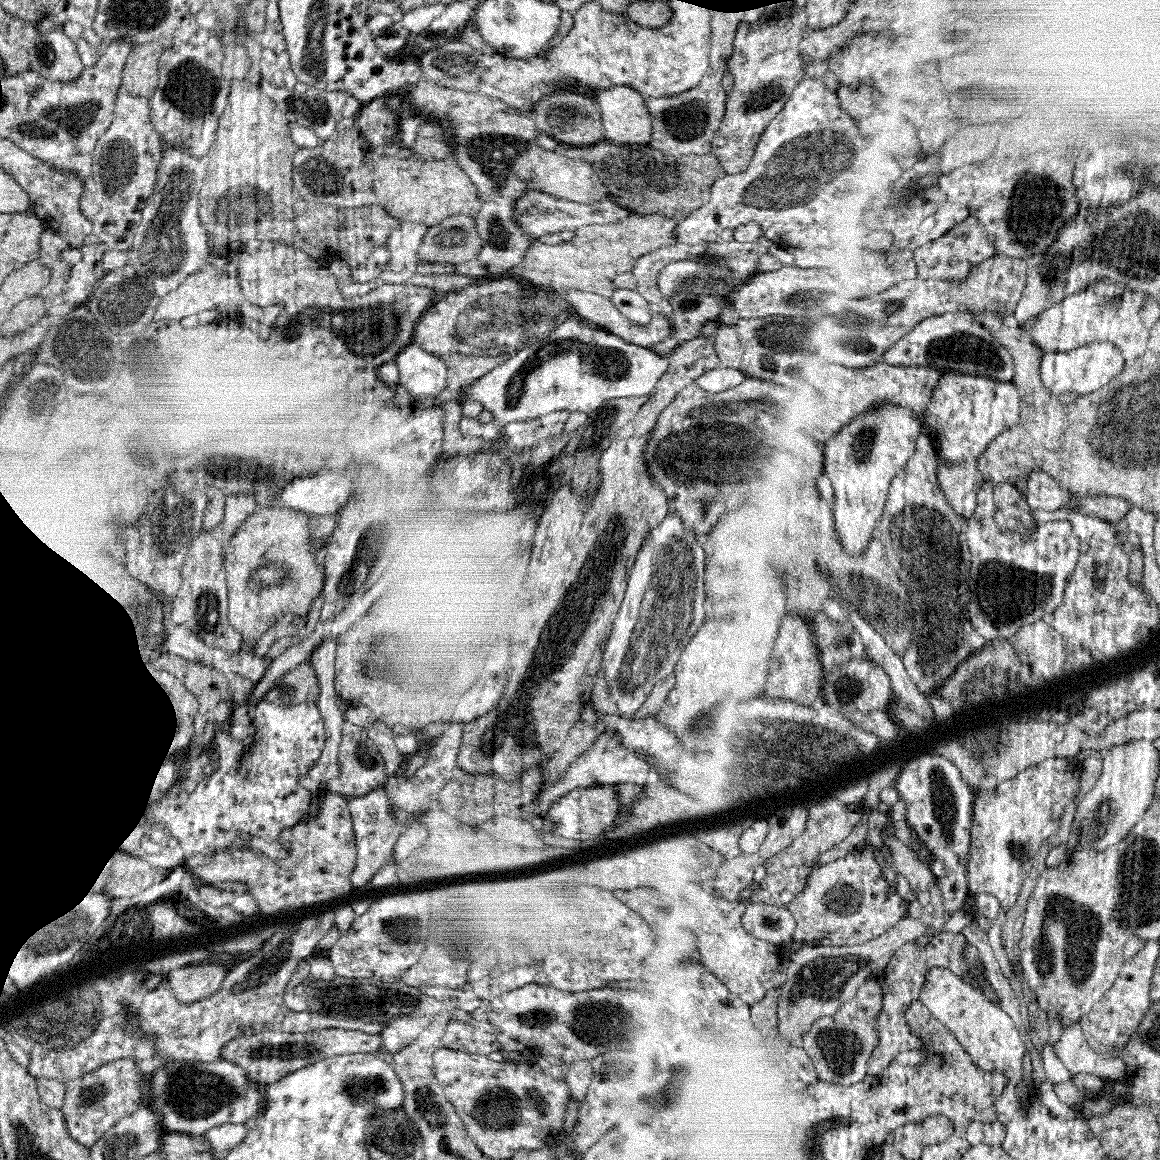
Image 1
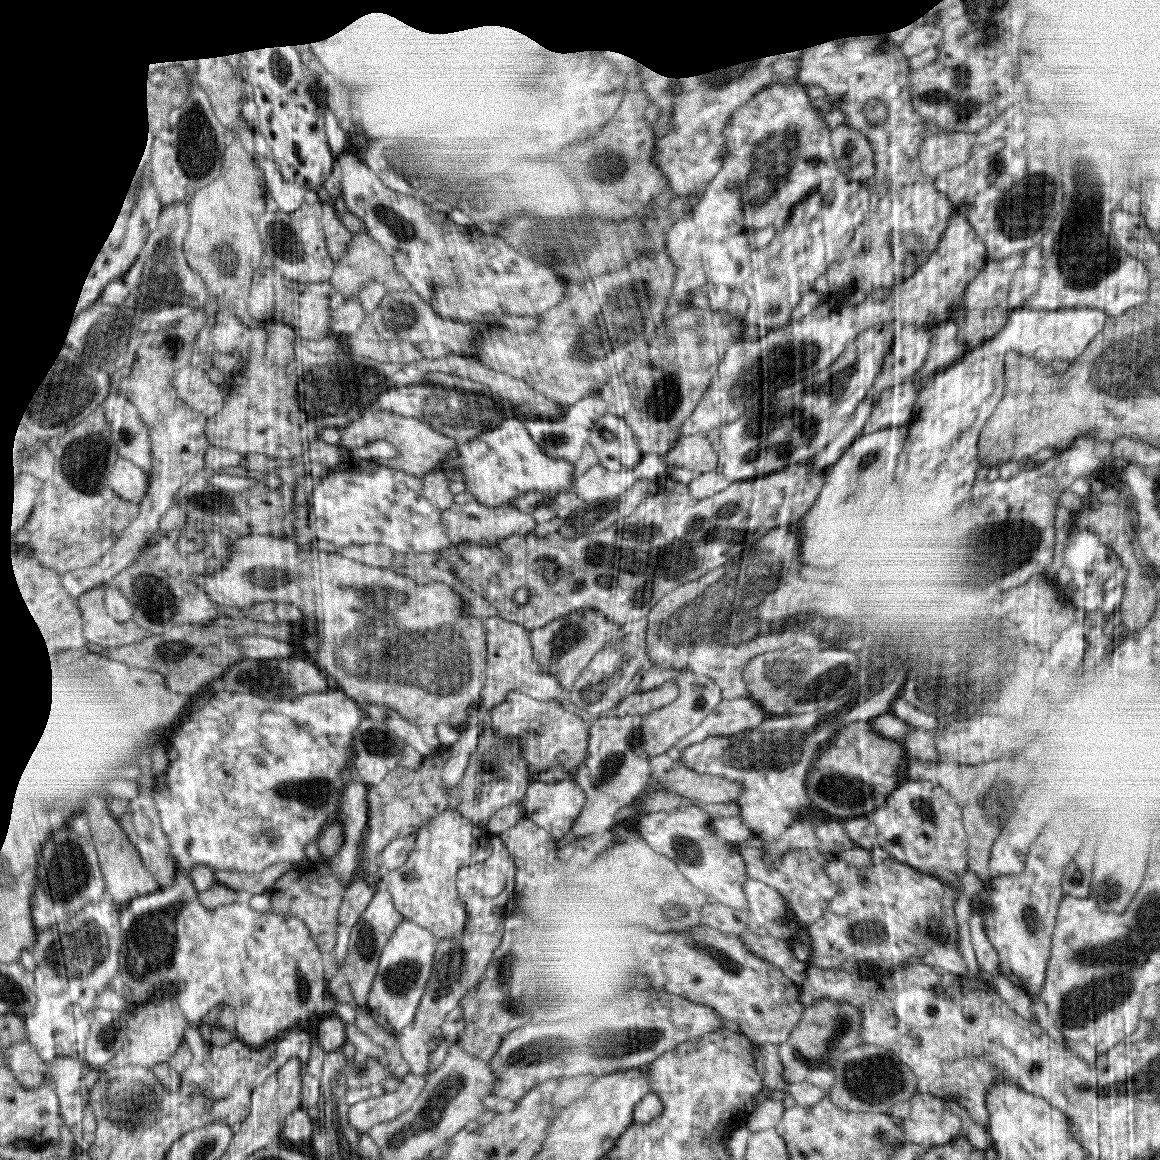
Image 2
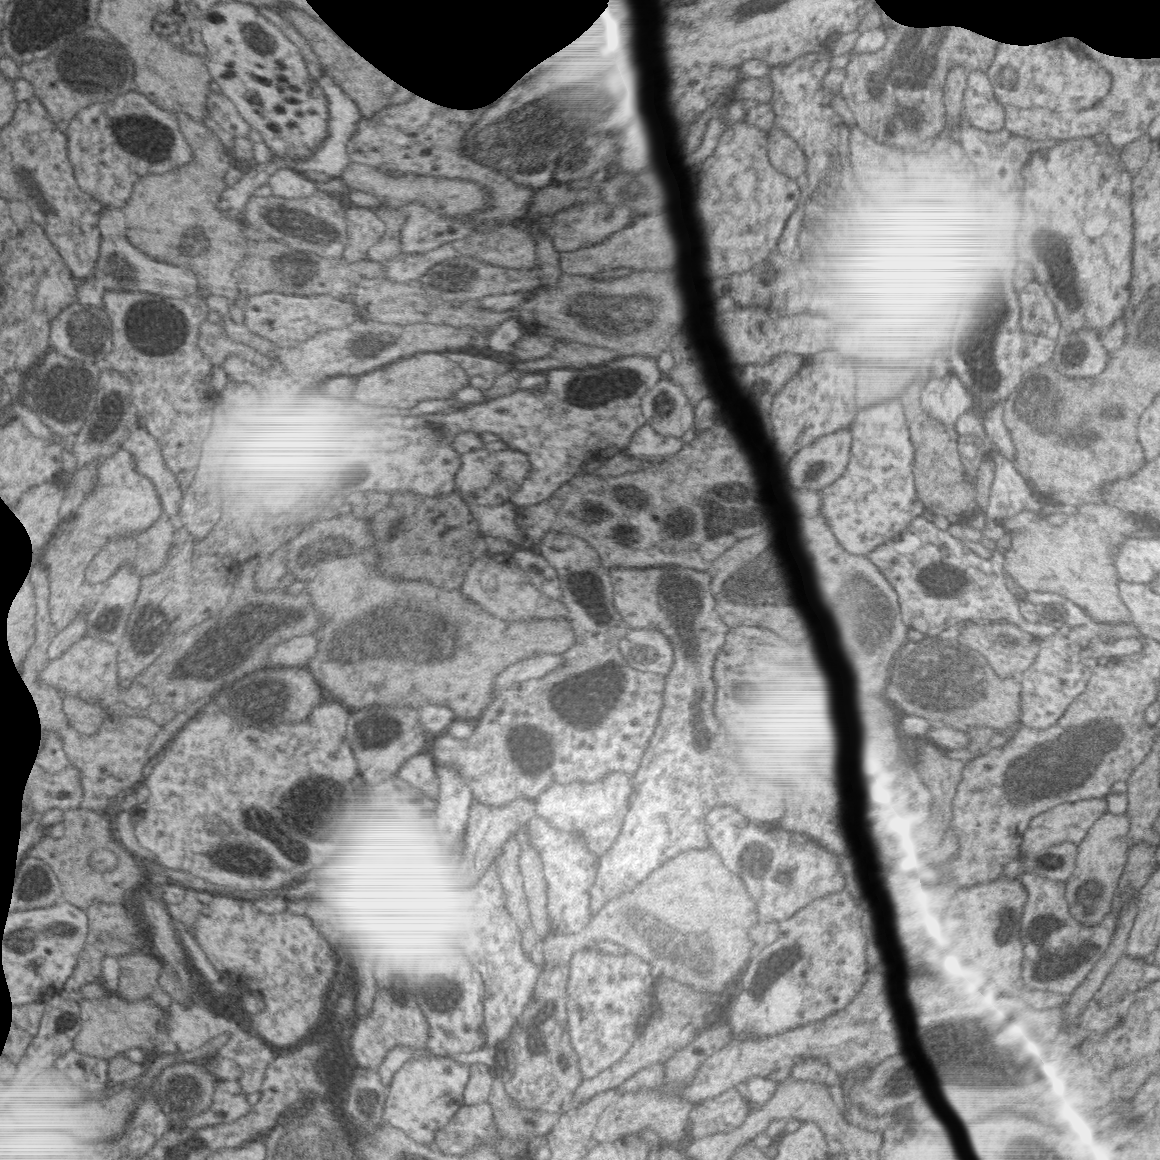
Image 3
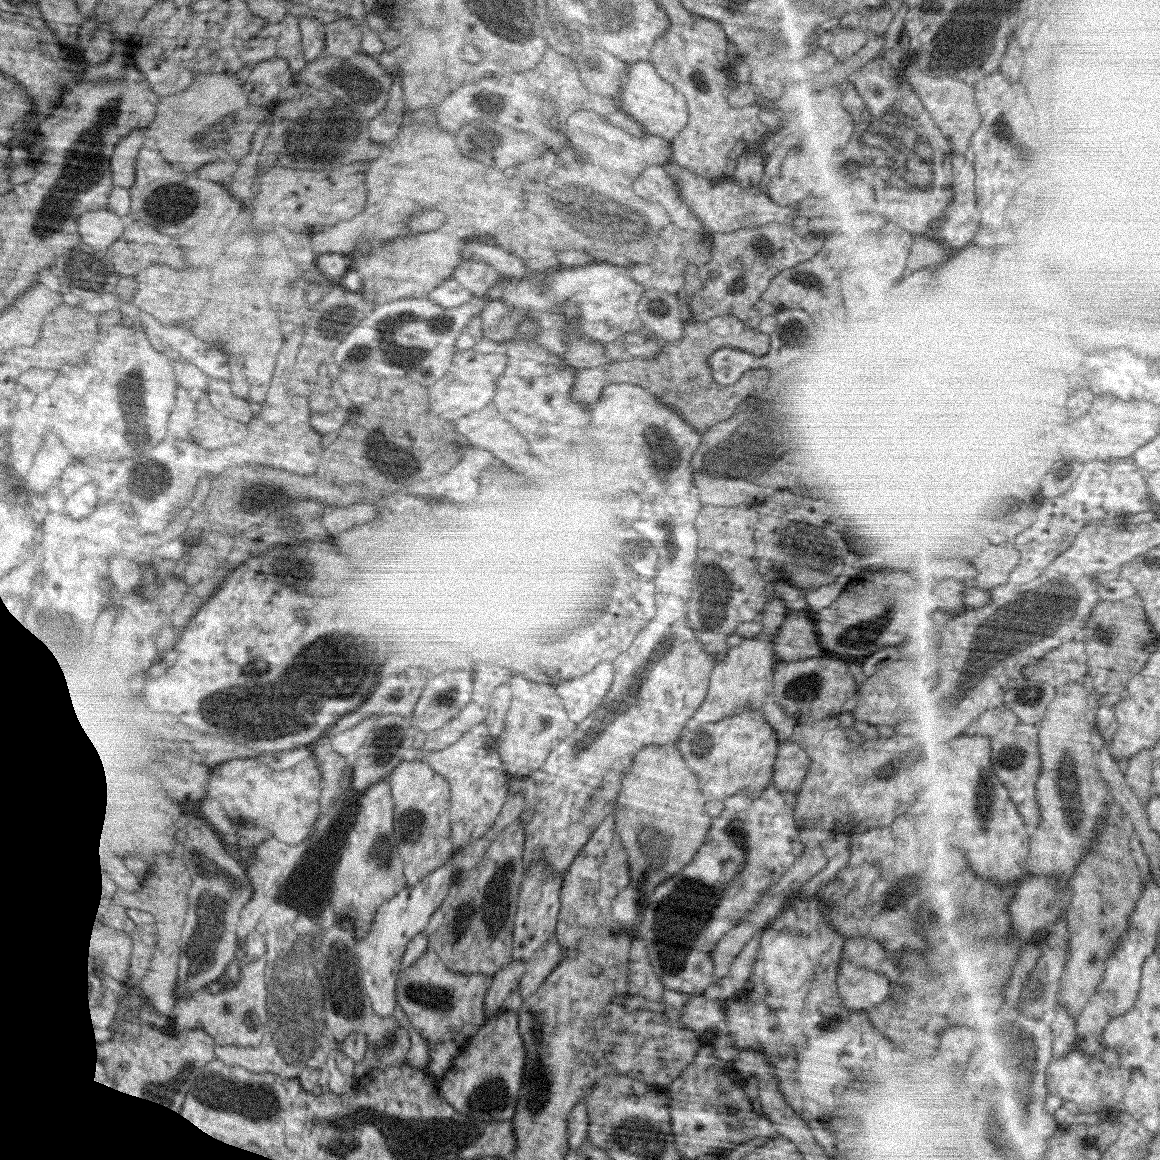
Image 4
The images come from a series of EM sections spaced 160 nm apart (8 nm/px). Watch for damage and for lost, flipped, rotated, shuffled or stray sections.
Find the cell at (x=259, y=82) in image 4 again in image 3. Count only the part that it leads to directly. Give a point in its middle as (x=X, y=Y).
(x=256, y=67)

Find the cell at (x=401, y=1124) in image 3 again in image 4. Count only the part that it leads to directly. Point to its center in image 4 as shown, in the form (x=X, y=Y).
(x=381, y=955)

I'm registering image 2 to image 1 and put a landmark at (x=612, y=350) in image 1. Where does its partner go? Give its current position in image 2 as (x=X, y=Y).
(x=577, y=455)

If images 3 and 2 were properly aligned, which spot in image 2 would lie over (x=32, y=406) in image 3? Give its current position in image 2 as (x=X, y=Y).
(x=31, y=426)

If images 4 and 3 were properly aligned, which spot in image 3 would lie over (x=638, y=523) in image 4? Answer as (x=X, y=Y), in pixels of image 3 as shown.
(x=656, y=647)

